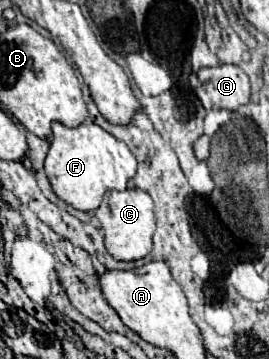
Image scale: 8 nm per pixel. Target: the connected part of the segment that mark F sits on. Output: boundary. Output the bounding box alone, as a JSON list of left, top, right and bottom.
[45,122,137,212]

